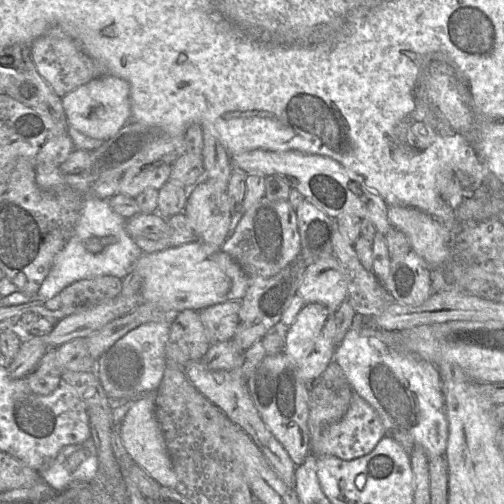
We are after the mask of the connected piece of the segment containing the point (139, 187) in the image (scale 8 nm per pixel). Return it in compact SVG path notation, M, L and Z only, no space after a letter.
M171 165L150 170L128 171L120 179L118 194L135 198L146 189L160 190L169 180Z

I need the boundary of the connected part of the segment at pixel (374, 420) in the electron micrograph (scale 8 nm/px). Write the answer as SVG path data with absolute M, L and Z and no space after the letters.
M353 390L347 412L324 431L319 441L312 444L312 453L316 456L332 455L343 460L352 460L370 453L384 436L386 431L379 414Z

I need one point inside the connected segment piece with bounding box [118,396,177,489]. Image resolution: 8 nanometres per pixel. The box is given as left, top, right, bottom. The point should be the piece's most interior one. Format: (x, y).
(140, 433)

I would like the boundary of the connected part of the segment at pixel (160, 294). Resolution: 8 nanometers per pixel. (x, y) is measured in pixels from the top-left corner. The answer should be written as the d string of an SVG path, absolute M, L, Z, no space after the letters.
M199 241L169 247L153 253L143 253L132 266L142 278L142 302L153 302L167 312L180 313L190 309L200 311L228 301L241 301L250 278L221 248Z

